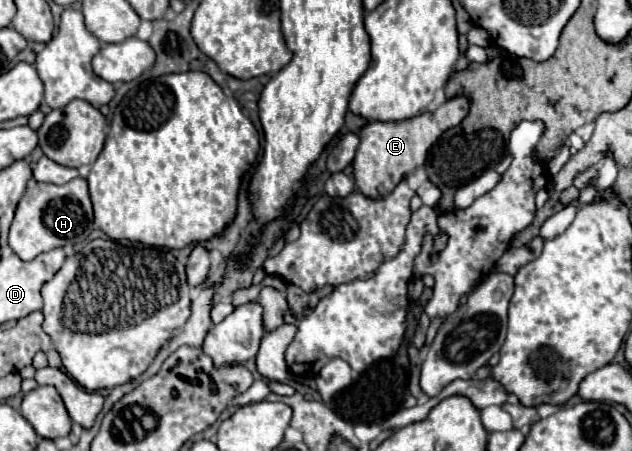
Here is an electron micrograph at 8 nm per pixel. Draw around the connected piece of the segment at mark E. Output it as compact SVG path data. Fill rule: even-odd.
M457 95L447 99L435 111L423 111L411 119L403 121L369 121L359 129L359 147L353 159L355 183L361 193L367 197L385 197L391 193L405 175L409 175L415 167L421 167L427 159L429 147L439 139L439 135L463 121L469 111L469 101L465 95Z

